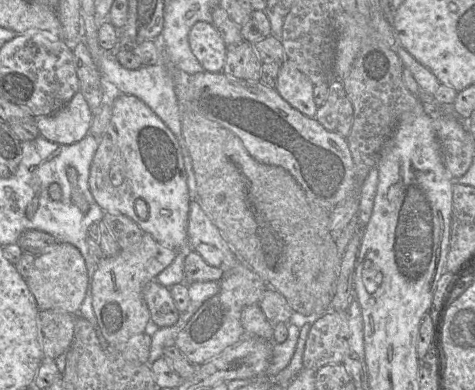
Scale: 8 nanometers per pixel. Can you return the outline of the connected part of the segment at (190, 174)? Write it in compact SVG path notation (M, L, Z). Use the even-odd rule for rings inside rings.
M102 51L99 59L99 71L102 77L111 82L122 94L133 95L142 100L171 130L177 138L183 154L185 170L187 172L187 186L191 200L198 200L196 178L193 171L192 160L186 142L181 135L181 121L179 105L175 95L173 75L165 64L154 64L150 66L141 66L139 69L130 70L124 68L114 57L114 52Z

